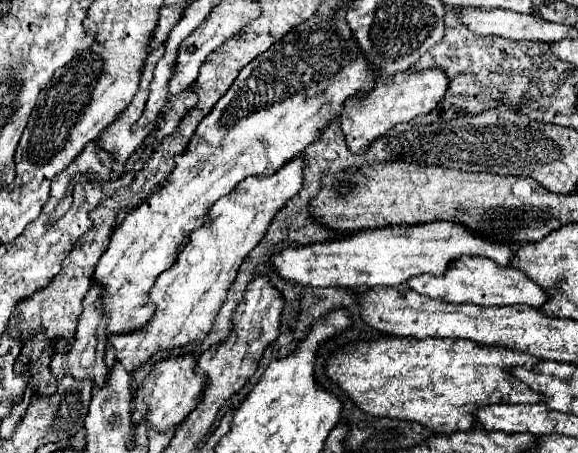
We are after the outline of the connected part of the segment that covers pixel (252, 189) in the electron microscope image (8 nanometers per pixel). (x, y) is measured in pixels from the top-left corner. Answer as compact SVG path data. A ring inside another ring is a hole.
M296 157L294 161L288 161L278 173L274 173L272 177L248 177L246 181L242 181L242 185L238 185L234 189L234 193L218 199L212 209L210 209L210 221L202 227L196 229L190 235L190 243L182 249L182 253L178 255L178 261L166 269L166 273L162 273L154 285L154 289L150 291L150 299L156 305L156 315L152 317L150 325L146 325L146 329L140 329L138 333L128 333L122 337L108 337L108 345L104 351L104 361L110 367L114 367L114 363L122 363L126 371L134 373L140 365L144 365L146 361L150 361L156 353L166 351L166 349L176 349L176 347L184 347L196 339L204 339L208 335L208 331L214 325L214 319L222 307L222 303L226 301L226 293L232 285L232 281L236 279L238 267L242 265L244 257L260 243L260 239L264 237L270 221L274 219L274 215L288 203L290 197L294 197L300 191L300 183L302 183L302 157Z

